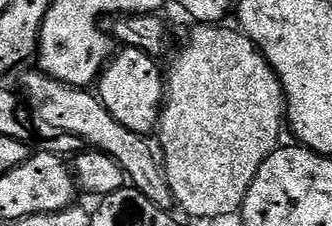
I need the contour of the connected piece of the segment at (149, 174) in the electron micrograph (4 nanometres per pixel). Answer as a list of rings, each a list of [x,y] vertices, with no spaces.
[[[34,68],[31,74],[23,76],[22,86],[25,101],[39,127],[47,126],[50,130],[63,130],[61,132],[63,135],[80,138],[87,147],[112,156],[122,165],[122,170],[133,189],[148,196],[148,200],[156,203],[161,210],[175,209],[174,193],[168,184],[163,163],[155,147],[154,150],[150,147],[151,139],[145,134],[132,132],[124,124],[120,124],[120,120],[112,116],[112,112],[104,106],[97,93],[80,86],[64,84],[51,74],[43,74],[38,68]]]

